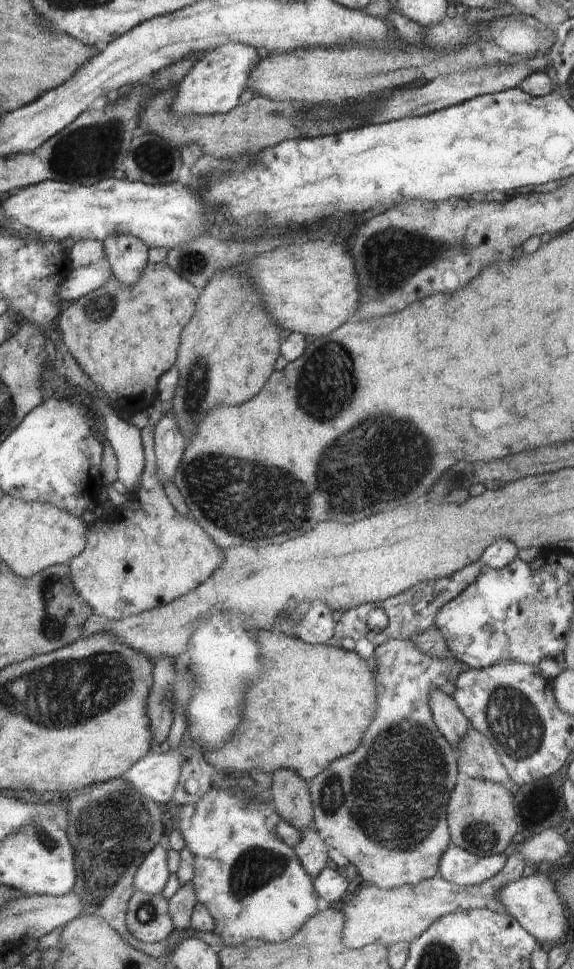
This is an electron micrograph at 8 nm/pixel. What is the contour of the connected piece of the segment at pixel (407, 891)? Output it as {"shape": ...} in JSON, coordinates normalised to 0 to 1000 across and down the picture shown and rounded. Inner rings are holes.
{"shape":[[[906,872],[899,879],[885,883],[875,898],[855,907],[829,914],[805,915],[774,908],[767,904],[753,907],[733,908],[728,912],[700,912],[690,916],[655,916],[655,914],[627,914],[624,922],[610,925],[610,930],[599,935],[603,954],[599,954],[599,974],[615,979],[625,979],[639,974],[667,973],[683,976],[692,972],[718,972],[751,954],[768,945],[798,940],[850,937],[850,939],[883,941],[882,935],[871,931],[868,923],[895,908],[909,905],[913,896],[922,891],[906,879]]]}

